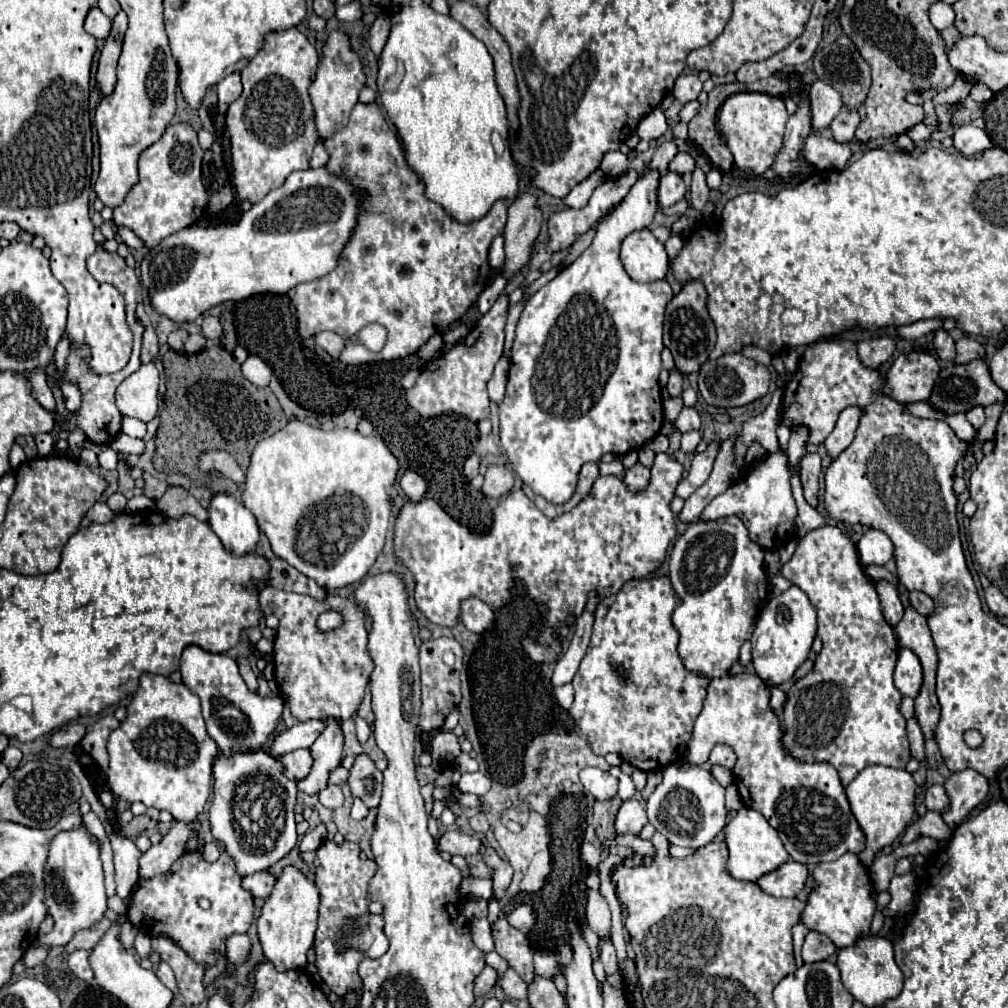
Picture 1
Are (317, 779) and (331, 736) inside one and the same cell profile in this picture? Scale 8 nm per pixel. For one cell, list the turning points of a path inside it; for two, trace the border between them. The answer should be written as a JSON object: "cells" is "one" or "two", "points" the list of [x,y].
{"cells":"one","points":[[328,757]]}

